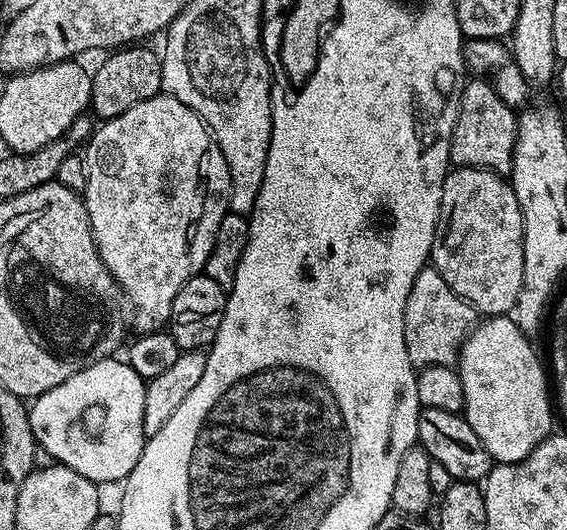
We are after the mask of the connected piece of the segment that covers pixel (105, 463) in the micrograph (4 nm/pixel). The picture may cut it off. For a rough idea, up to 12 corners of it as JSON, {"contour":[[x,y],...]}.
{"contour":[[100,360],[28,409],[38,449],[98,486],[145,449],[146,381]]}

